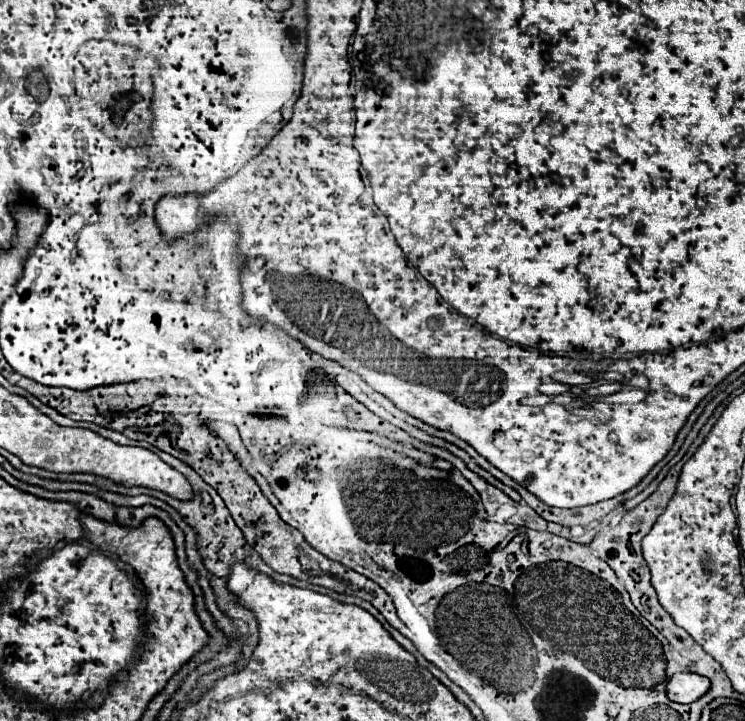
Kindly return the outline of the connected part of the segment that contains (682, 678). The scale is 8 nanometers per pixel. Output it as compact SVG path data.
M683 672L683 674L675 674L669 684L667 684L667 696L673 702L681 702L681 704L691 704L695 700L699 700L701 696L705 696L711 688L711 680L701 676L701 674L693 674L693 672Z

